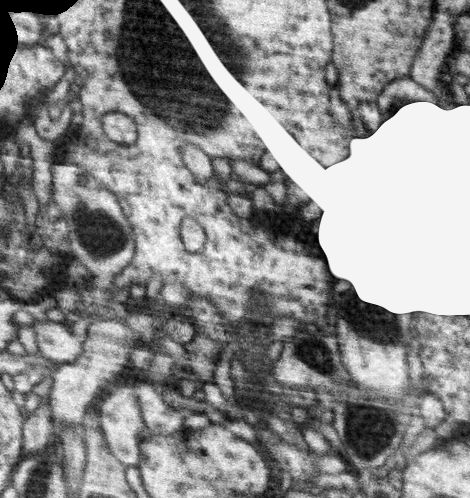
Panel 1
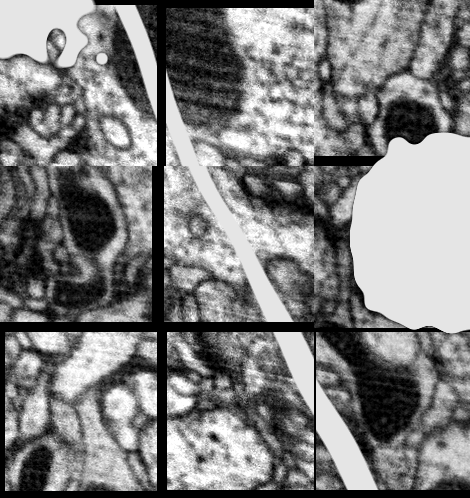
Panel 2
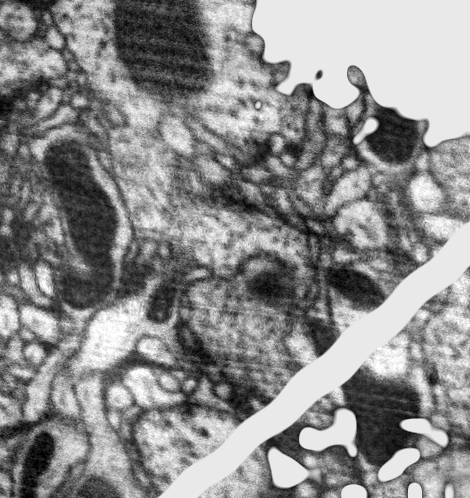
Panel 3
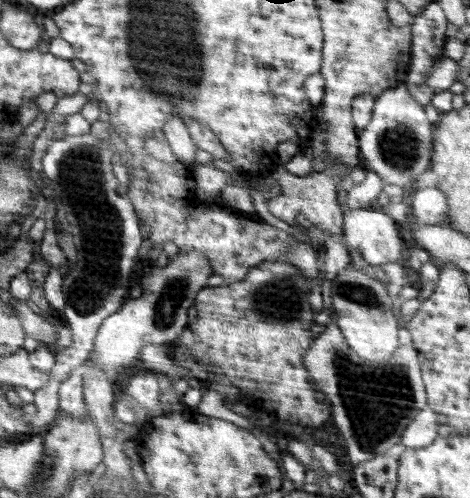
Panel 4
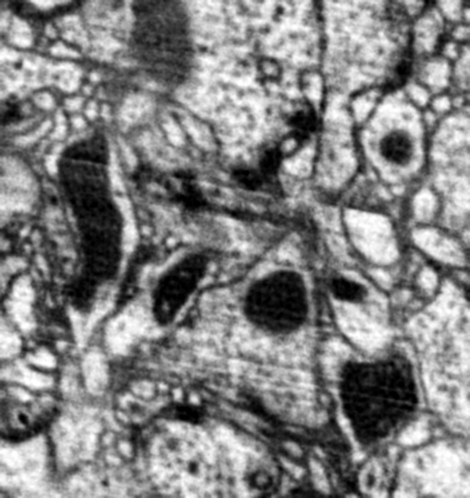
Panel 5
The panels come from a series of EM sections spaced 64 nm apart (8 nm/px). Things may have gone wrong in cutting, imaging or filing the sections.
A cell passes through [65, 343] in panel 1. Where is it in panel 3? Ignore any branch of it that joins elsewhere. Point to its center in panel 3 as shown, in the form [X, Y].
[46, 325]

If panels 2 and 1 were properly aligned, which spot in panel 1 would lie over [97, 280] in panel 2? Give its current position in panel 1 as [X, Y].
[106, 292]

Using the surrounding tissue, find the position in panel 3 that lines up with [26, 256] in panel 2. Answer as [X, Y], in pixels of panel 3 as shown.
[29, 249]

